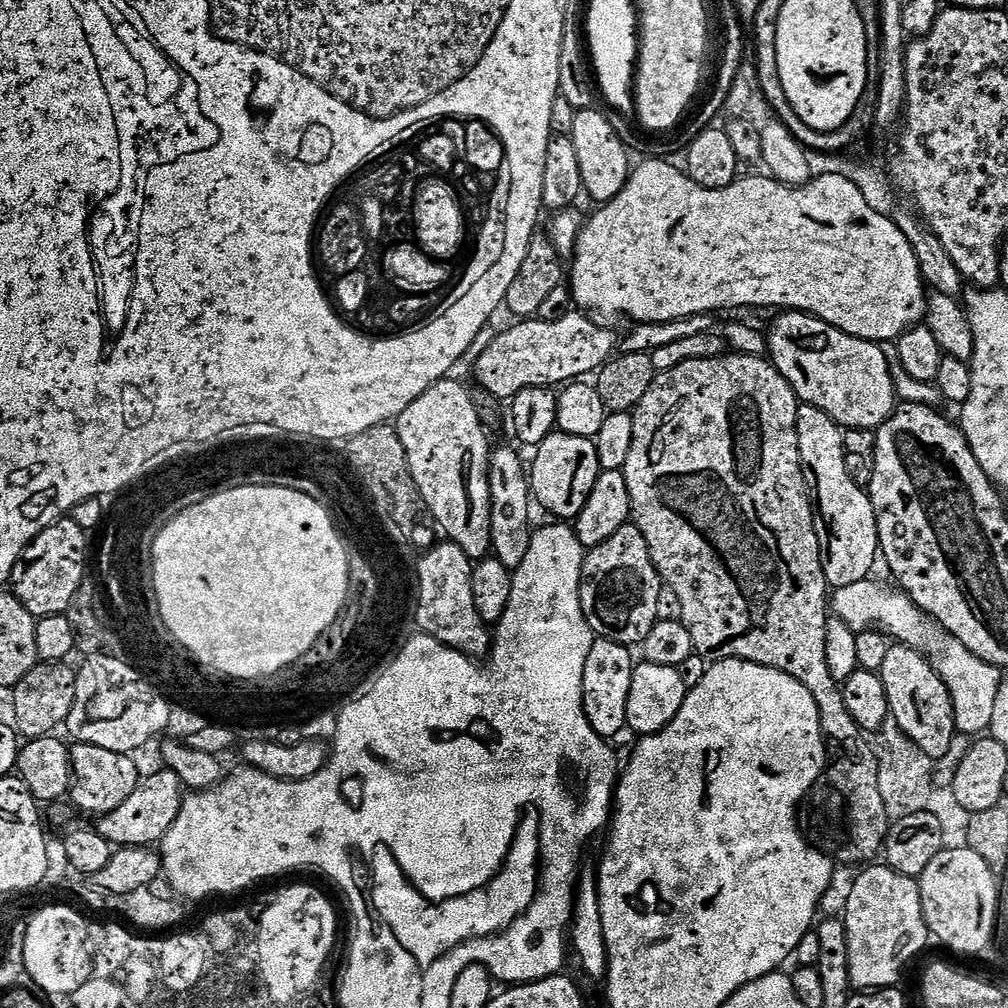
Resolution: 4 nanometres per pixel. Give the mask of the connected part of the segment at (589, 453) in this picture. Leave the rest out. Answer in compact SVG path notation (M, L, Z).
M557 431L541 442L534 455L532 470L530 466L531 499L537 505L540 503L552 515L549 517L560 522L575 521L582 506L586 506L586 498L590 498L590 490L594 490L594 482L598 482L602 471L595 439L567 436Z

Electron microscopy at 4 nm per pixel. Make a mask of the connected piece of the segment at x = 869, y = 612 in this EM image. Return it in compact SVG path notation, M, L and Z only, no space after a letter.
M869 578L835 589L830 596L830 610L835 619L844 622L856 633L869 632L878 627L889 639L927 656L931 668L951 692L957 733L971 738L987 733L992 727L995 699L1004 674L963 646L936 619L917 607L901 589L892 590L874 581Z

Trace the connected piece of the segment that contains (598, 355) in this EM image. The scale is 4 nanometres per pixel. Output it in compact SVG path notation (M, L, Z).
M571 310L565 316L557 320L540 320L541 318L524 318L513 328L505 330L501 336L496 336L488 344L488 349L476 360L476 380L492 396L497 396L501 402L512 399L518 390L527 388L547 388L549 386L560 386L565 382L576 382L589 372L595 373L604 364L607 364L617 347L617 337L612 337L604 328L595 324L595 319L581 314L579 311Z

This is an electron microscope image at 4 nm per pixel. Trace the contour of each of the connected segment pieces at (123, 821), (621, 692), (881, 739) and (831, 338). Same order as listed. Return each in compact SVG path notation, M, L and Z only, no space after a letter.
M167 770L159 771L153 776L145 775L141 778L134 794L130 794L130 798L126 798L126 802L122 802L118 810L99 817L98 831L102 838L106 838L114 846L126 848L159 845L174 824L174 818L178 818L178 810L186 795L186 789L180 783L178 774Z
M593 639L582 674L584 713L594 730L603 740L611 741L626 728L626 698L630 694L630 678L634 659L627 647L613 640Z
M888 715L882 724L868 729L866 734L873 736L870 746L874 750L874 756L878 758L878 786L881 788L888 820L895 822L921 811L921 802L929 803L934 796L930 783L933 779L935 761L912 739L906 738L906 734L902 733L902 728L893 716Z
M784 310L772 325L766 329L767 355L772 365L786 378L786 382L794 390L800 404L809 404L825 412L841 429L866 428L875 430L897 406L894 386L894 372L888 369L888 360L879 343L862 338L854 338L816 316L806 312Z

